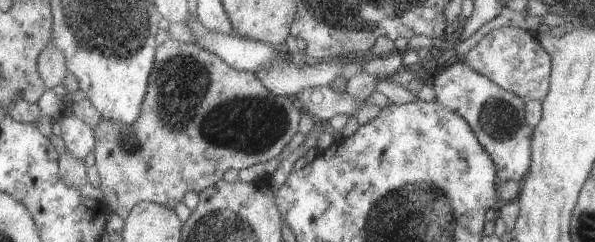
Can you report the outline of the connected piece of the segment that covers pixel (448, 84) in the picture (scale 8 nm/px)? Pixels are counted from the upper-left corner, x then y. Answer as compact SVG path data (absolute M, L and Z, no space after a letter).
M462 57L452 61L432 78L434 101L443 108L456 112L471 128L479 146L487 152L495 166L497 182L495 186L512 180L521 183L528 171L530 158L530 142L532 129L527 126L524 114L524 102L507 90L485 78L482 74L471 70Z

